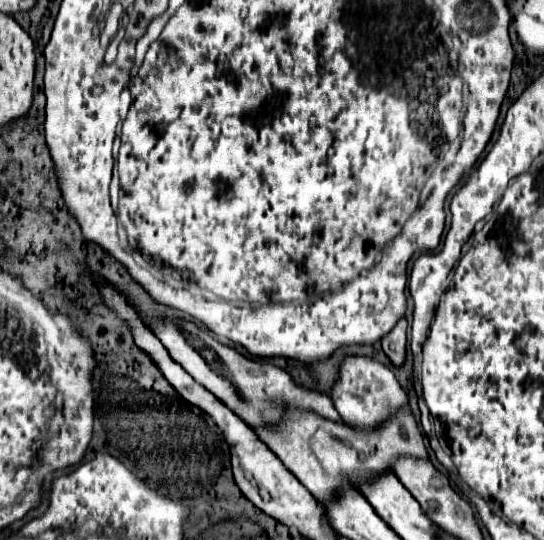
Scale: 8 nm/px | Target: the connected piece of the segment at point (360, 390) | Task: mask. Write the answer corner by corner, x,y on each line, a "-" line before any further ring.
347,355
339,363
339,379
333,383
331,399
339,415
355,427
373,427
389,413
407,403
407,395
395,379
393,371
367,355

